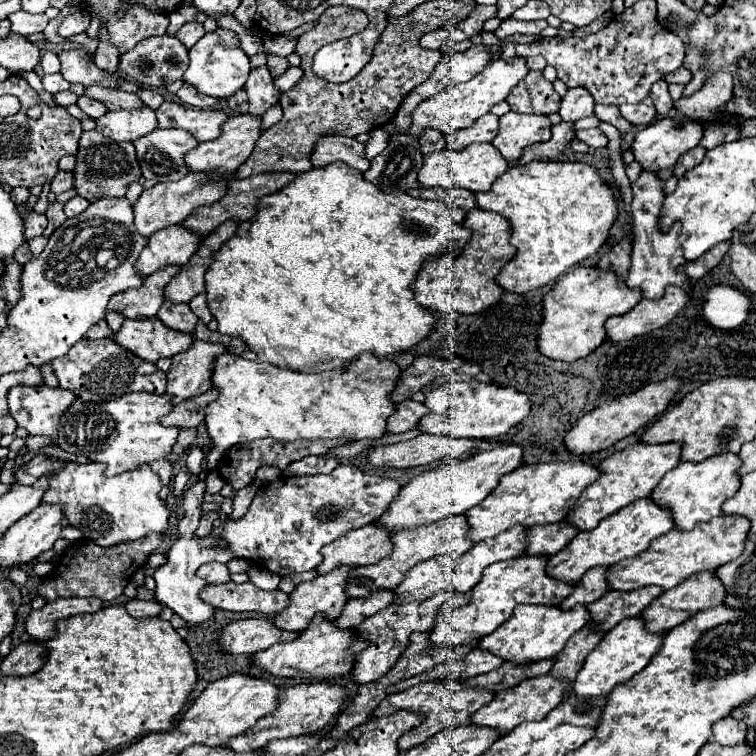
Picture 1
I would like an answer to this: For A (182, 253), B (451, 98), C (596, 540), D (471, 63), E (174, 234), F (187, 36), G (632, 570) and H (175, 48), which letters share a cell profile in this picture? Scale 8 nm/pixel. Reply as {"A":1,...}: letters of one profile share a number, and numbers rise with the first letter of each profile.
{"A":1,"B":2,"C":3,"D":4,"E":1,"F":5,"G":6,"H":7}

